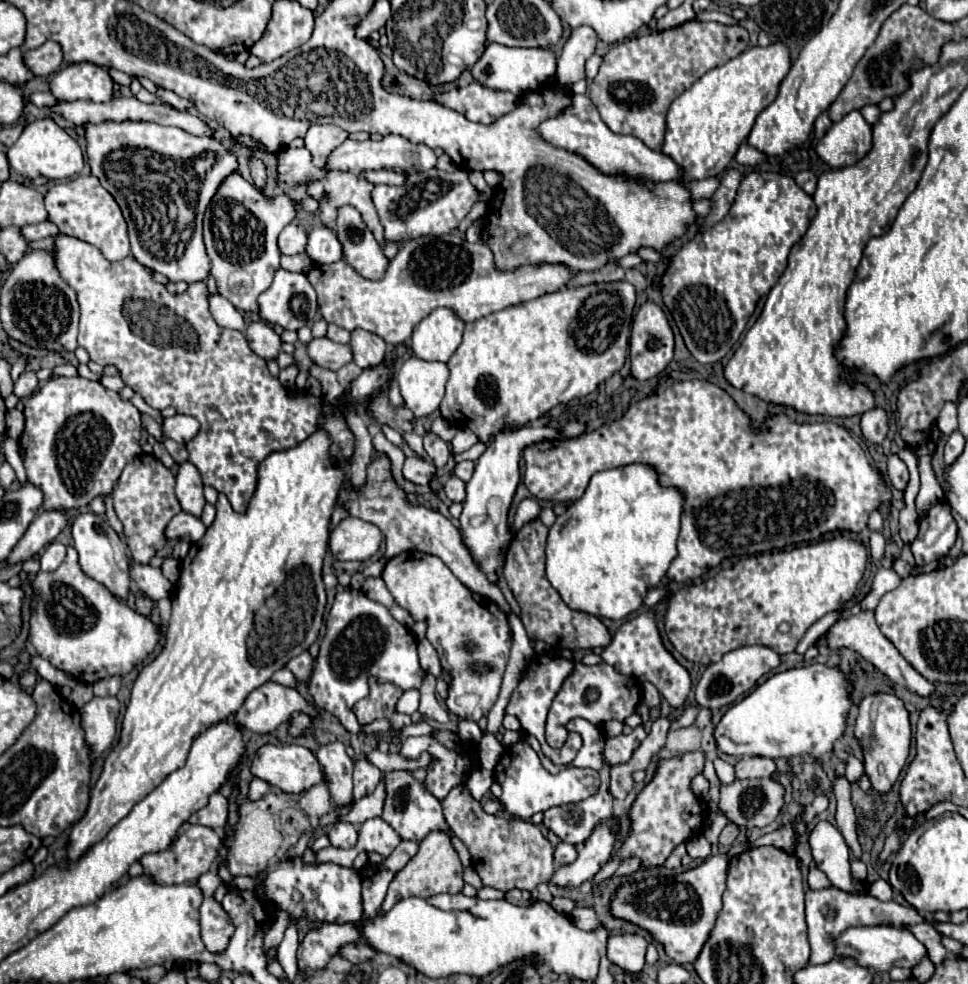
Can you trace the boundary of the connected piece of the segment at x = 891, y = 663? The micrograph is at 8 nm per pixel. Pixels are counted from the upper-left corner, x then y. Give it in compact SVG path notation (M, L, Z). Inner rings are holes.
M862 610L860 614L856 616L850 616L850 618L844 618L844 620L838 620L834 626L828 628L826 634L820 636L818 644L816 646L824 646L824 648L830 648L830 650L840 650L840 648L850 648L854 652L858 652L864 660L868 660L870 664L874 664L880 672L884 672L890 680L894 680L896 684L902 684L906 686L908 690L920 694L920 696L930 696L934 692L934 684L930 684L924 676L920 676L902 656L900 652L894 648L894 644L880 632L878 624L876 624L876 618L874 618L874 610Z

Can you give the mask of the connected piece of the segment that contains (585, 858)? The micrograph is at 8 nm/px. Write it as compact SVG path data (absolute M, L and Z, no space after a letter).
M614 824L596 828L592 836L586 840L584 848L578 852L578 858L572 864L564 864L556 868L550 882L562 888L578 888L586 880L592 880L594 874L610 860L614 846L612 828Z

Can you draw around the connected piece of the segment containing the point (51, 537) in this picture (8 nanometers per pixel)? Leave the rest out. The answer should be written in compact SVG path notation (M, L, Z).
M40 510L38 516L32 520L30 528L22 536L22 540L16 544L14 552L6 558L6 564L16 564L22 560L28 560L32 554L42 552L50 542L56 540L56 536L62 532L62 528L68 524L68 512L66 510Z

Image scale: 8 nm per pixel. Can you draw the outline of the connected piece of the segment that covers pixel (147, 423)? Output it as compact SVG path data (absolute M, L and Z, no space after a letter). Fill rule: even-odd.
M142 413L141 419L142 426L147 430L148 434L152 435L158 442L162 443L162 432L160 425L147 414Z

